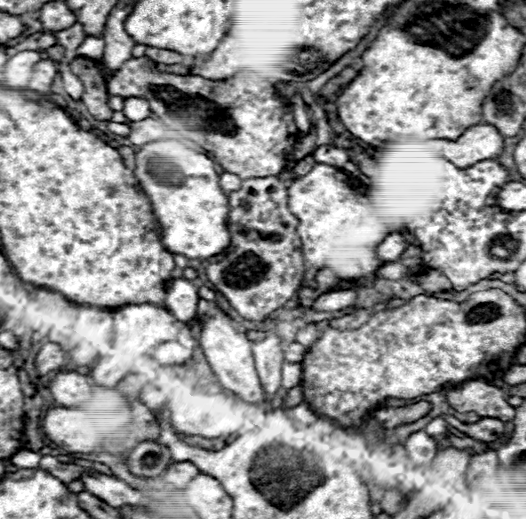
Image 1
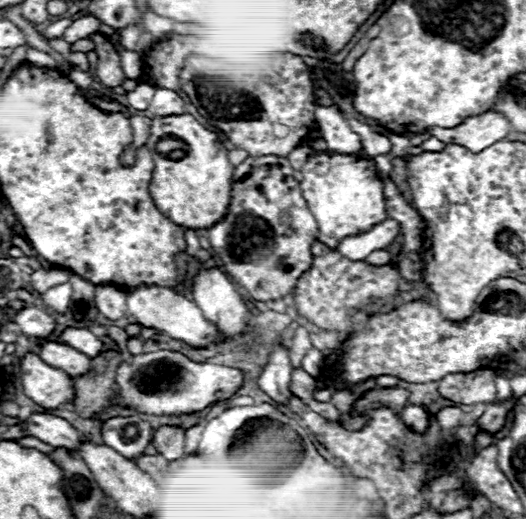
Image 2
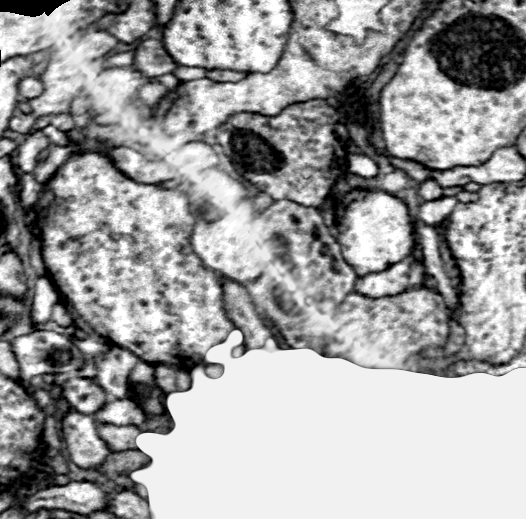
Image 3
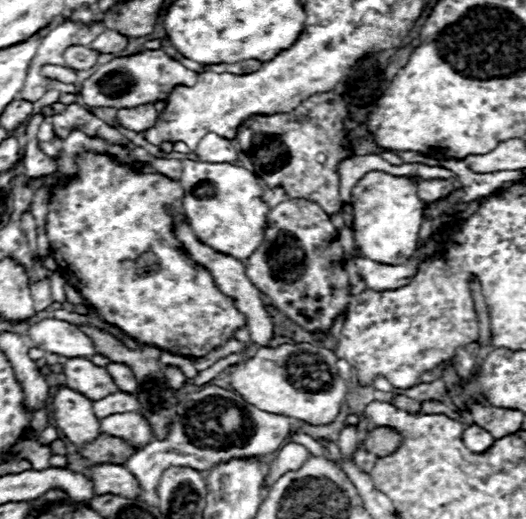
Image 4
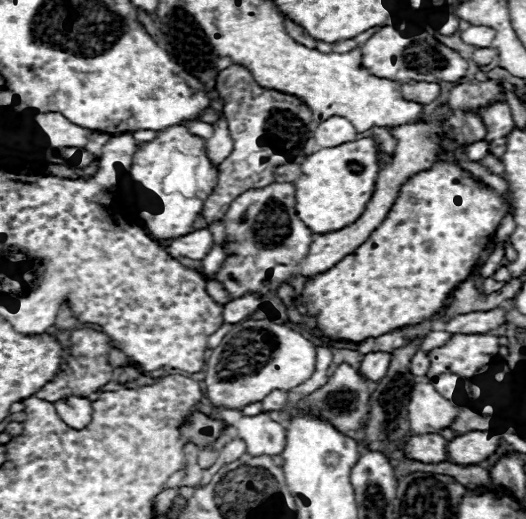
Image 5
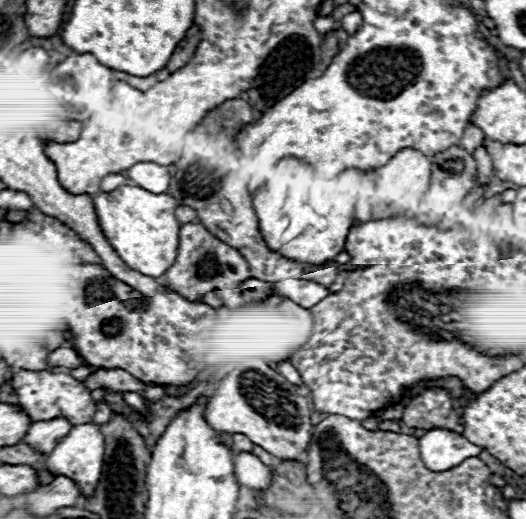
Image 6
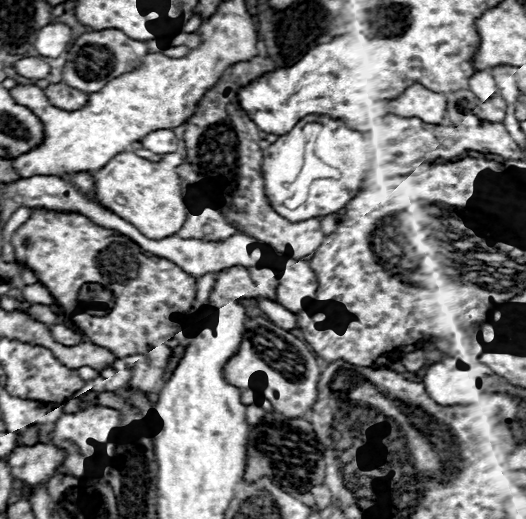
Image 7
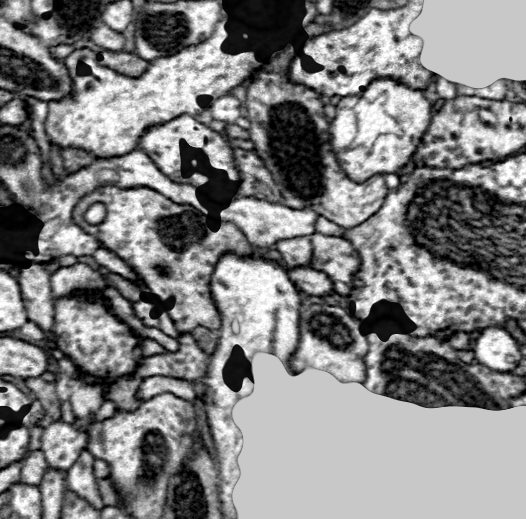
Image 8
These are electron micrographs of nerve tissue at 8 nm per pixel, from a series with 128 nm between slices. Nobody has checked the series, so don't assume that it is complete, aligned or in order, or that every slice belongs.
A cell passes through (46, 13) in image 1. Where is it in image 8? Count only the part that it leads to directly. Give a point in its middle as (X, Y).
(117, 16)

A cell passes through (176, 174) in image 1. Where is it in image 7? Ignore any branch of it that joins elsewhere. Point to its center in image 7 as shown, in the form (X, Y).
(149, 195)

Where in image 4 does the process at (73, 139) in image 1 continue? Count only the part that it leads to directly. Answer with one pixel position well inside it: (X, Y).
(110, 229)

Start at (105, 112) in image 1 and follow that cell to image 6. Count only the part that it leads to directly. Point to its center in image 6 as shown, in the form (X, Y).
(62, 132)

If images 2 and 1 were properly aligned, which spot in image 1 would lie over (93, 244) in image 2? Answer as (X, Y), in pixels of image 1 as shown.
(80, 274)

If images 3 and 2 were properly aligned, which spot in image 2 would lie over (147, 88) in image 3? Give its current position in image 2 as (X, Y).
(118, 35)

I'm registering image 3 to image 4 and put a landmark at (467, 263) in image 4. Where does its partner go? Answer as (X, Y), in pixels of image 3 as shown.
(447, 269)

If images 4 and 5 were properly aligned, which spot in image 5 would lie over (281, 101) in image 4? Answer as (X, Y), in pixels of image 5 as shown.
(269, 79)

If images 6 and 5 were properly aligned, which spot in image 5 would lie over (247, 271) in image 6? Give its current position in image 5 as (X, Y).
(237, 226)

